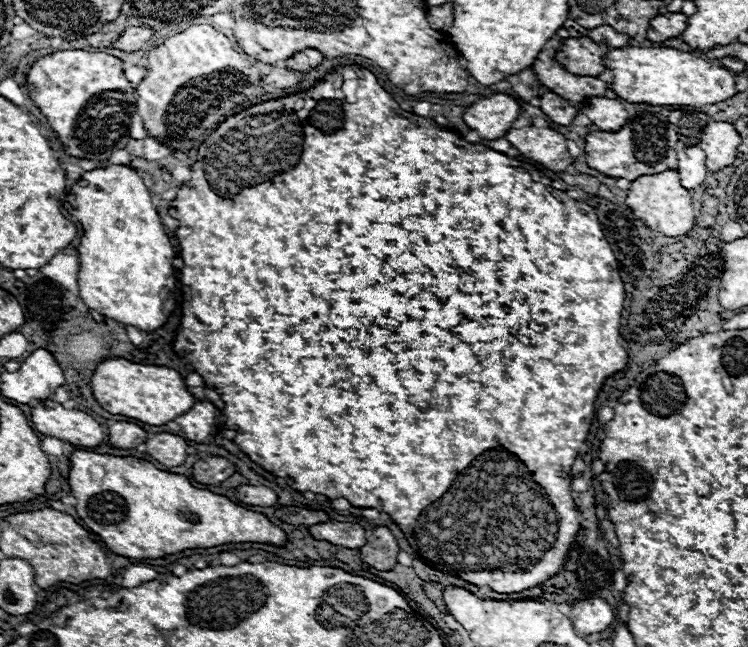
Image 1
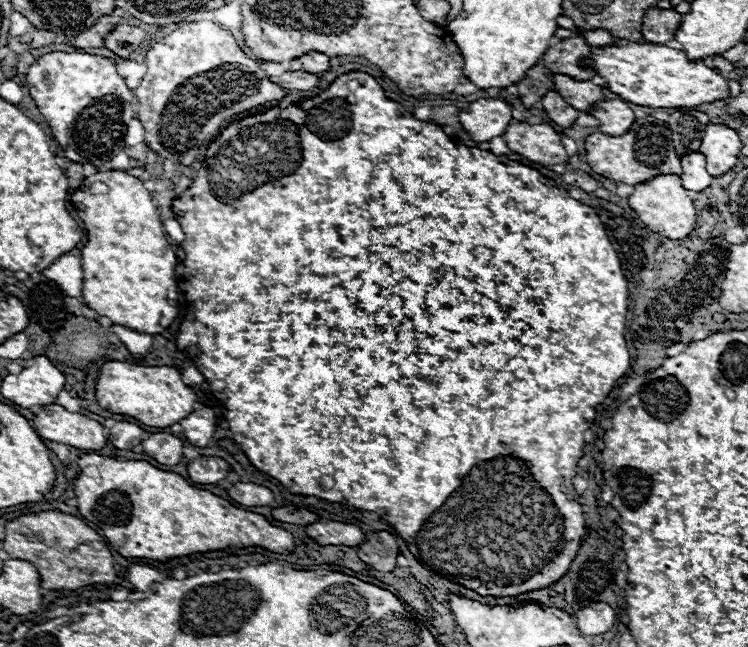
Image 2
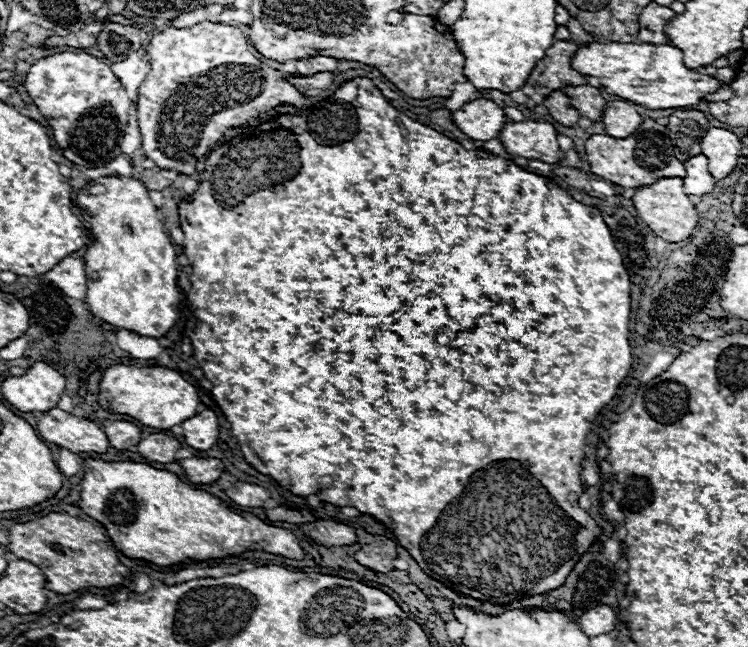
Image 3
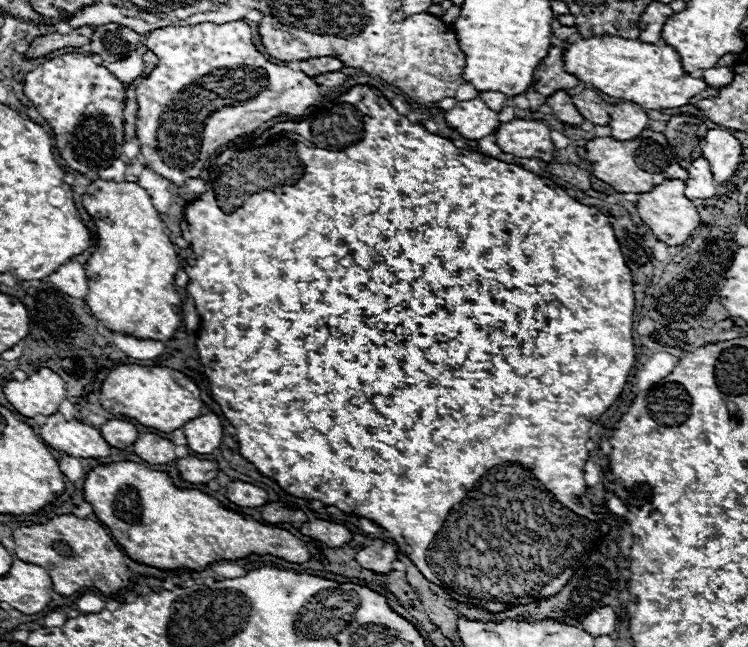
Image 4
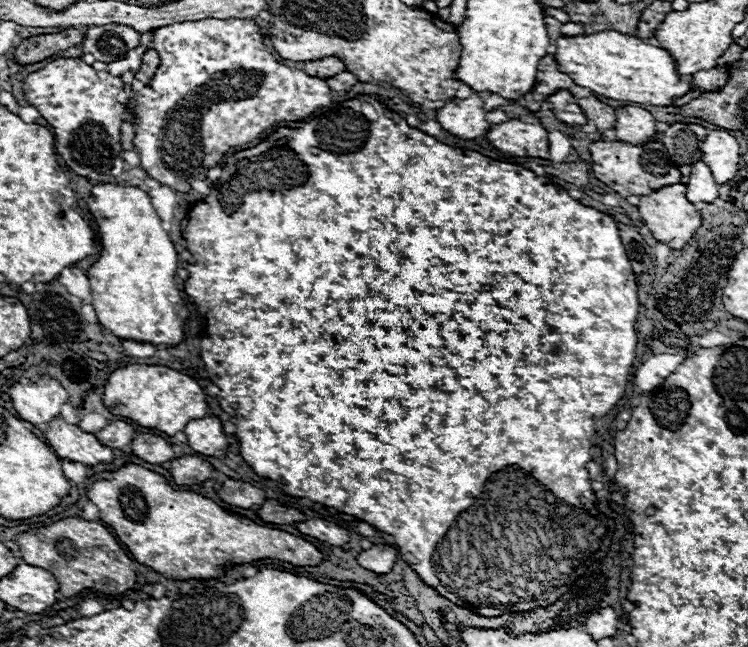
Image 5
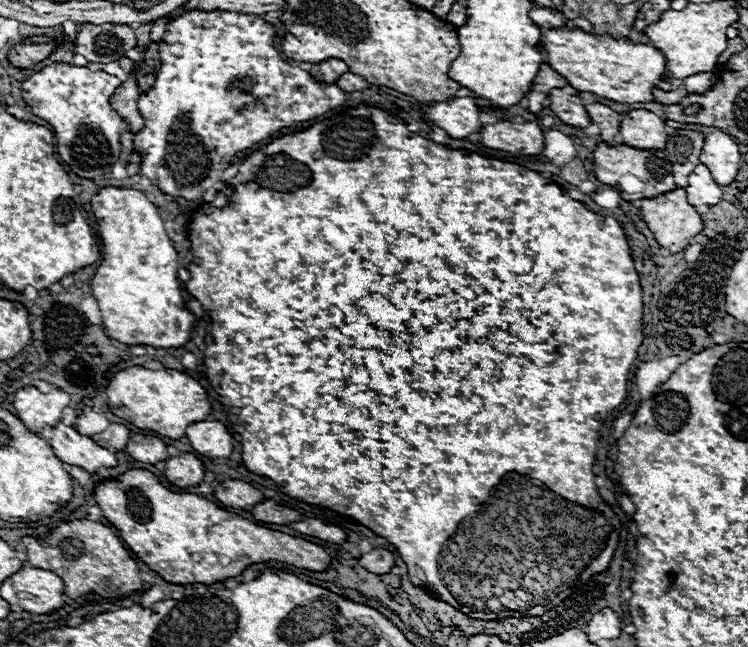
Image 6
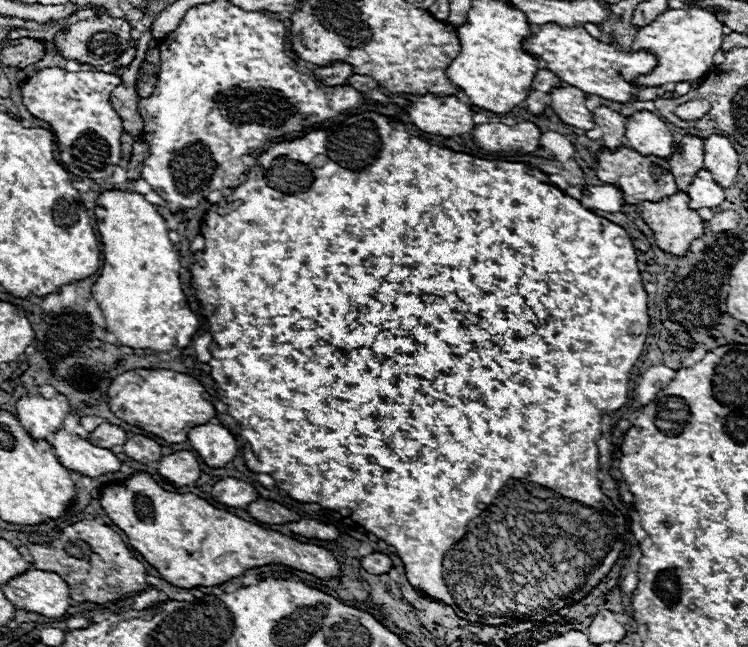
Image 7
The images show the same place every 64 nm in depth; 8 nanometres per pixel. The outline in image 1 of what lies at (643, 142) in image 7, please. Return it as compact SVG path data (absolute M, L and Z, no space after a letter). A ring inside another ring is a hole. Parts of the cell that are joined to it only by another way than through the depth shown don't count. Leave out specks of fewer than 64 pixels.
M590 98L580 108L580 112L586 114L598 126L598 130L604 132L618 132L630 120L624 104L610 98Z

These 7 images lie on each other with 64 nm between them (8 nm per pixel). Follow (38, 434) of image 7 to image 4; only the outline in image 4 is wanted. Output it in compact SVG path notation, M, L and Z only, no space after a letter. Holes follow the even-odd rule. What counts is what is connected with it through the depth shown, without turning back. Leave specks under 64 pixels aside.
M50 368L34 372L26 382L10 380L4 384L6 400L26 418L52 416L66 398L64 380Z

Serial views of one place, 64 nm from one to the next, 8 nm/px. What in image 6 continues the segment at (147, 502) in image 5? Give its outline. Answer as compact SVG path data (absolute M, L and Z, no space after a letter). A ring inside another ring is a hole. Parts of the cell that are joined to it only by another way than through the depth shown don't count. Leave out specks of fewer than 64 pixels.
M128 470L116 480L100 482L94 498L104 518L120 530L120 538L128 548L172 584L222 582L242 574L250 564L266 560L278 560L314 572L324 572L332 566L332 558L322 546L262 528L196 494L170 492L148 470Z

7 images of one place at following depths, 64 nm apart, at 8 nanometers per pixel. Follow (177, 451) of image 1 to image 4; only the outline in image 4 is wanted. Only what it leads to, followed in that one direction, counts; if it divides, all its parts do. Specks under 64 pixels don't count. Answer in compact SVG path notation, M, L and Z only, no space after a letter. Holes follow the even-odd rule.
M144 434L134 444L134 454L138 454L142 460L150 464L168 464L176 460L174 456L174 444L166 438L160 438L158 434Z

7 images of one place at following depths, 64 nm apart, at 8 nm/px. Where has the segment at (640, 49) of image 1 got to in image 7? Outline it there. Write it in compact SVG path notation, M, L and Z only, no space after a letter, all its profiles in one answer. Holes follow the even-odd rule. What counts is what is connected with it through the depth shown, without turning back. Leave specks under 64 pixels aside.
M544 24L532 30L532 36L524 40L524 50L546 62L546 68L554 72L568 86L576 86L586 94L594 94L614 102L626 102L638 92L632 80L640 74L652 72L656 58L650 52L626 52L612 44L592 38L582 26L562 28L558 24Z

